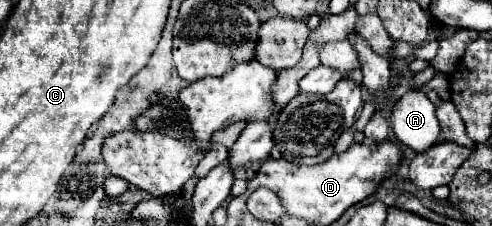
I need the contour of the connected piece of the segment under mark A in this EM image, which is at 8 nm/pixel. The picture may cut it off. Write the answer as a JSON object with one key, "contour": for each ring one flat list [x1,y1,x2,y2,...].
{"contour":[[408,90,392,108,390,112,390,122,392,122,392,130,396,134,396,138,410,146,416,152,424,152,426,148,432,148,438,142,440,136,440,124,436,120,436,108,434,104,428,100,428,96,420,90]]}

